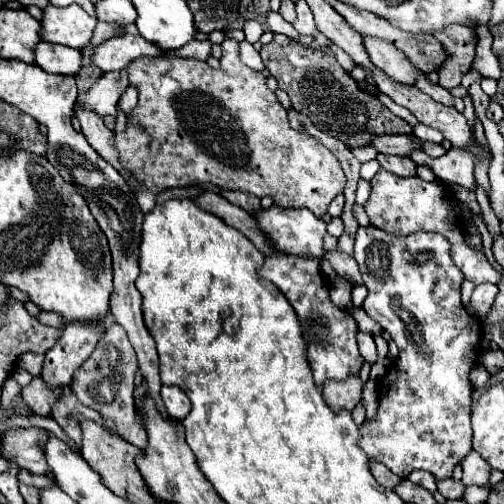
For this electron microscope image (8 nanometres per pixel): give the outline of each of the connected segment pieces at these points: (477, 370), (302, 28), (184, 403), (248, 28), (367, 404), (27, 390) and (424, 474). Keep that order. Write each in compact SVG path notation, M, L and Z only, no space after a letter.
M482 365L473 367L469 374L470 381L475 389L484 387L489 381L490 376Z
M298 1L296 3L296 13L298 13L298 19L294 23L294 29L300 35L314 35L314 33L318 33L316 27L314 27L312 13L310 13L310 9L306 9L306 1Z
M164 385L162 387L162 401L166 405L166 411L174 419L184 419L190 413L190 399L180 387Z
M250 19L245 22L243 31L245 40L254 44L259 41L261 35L265 32L265 29L256 19Z
M366 381L364 385L364 393L362 393L362 401L360 401L366 409L366 419L372 419L376 409L378 409L378 391L376 391L376 381Z
M34 377L30 385L22 389L22 399L30 405L30 413L40 417L50 417L52 407L60 397L62 389L46 389L46 385L42 385L42 377Z
M412 471L412 473L408 475L408 479L410 479L414 485L420 485L420 487L428 489L430 493L436 493L436 479L434 479L432 473L428 473L428 471Z

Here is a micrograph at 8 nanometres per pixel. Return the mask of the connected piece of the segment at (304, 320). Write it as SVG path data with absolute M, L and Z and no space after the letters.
M264 255L264 265L258 269L258 273L272 281L288 299L288 303L294 307L298 321L302 325L302 337L306 341L306 359L310 363L310 369L314 371L314 383L322 385L326 379L338 379L344 381L350 375L358 375L360 367L364 365L364 359L358 353L356 345L356 333L358 325L354 317L336 307L330 301L328 295L328 279L320 271L320 259L318 257L294 257L294 255Z

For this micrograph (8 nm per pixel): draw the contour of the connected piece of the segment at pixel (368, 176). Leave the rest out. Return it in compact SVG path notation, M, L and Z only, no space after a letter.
M376 159L363 163L360 169L360 176L366 181L371 181L372 177L379 171L380 168L381 166Z

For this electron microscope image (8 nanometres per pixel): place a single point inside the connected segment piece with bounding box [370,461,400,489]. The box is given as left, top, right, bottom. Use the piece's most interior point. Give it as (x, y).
(385, 477)

